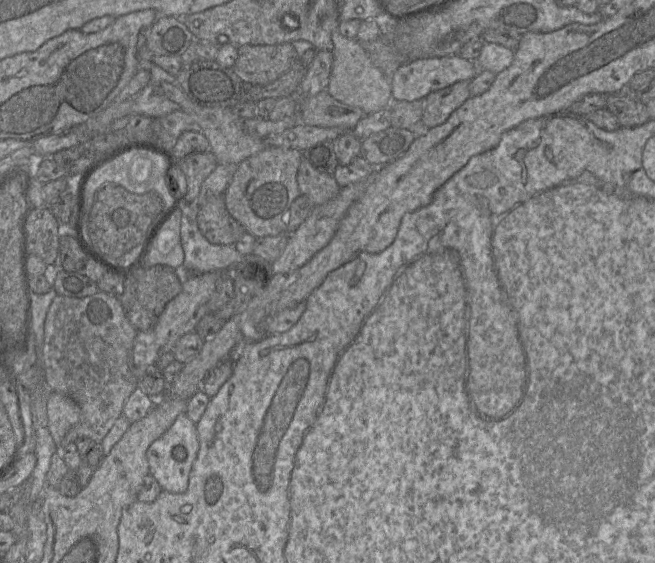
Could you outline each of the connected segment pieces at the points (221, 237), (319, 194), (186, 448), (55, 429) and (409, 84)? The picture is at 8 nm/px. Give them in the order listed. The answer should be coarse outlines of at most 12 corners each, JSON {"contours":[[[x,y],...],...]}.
{"contours":[[[223,195],[197,209],[201,234],[211,244],[234,246],[245,233]],[[303,156],[300,193],[314,206],[334,199],[341,187]],[[186,413],[146,452],[163,491],[183,493],[197,457]],[[49,391],[47,416],[57,446],[80,420],[70,397]],[[459,56],[404,62],[390,79],[394,103],[430,93],[478,73]]]}

